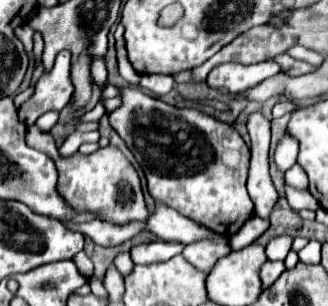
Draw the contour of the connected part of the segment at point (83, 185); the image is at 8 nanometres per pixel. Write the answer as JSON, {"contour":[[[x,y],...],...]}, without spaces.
{"contour":[[[29,126],[26,132],[26,143],[49,156],[59,170],[59,184],[57,190],[59,194],[73,206],[73,208],[83,208],[91,212],[103,212],[105,220],[109,222],[129,222],[129,220],[147,220],[151,214],[143,202],[143,190],[139,176],[131,162],[123,156],[123,152],[115,146],[105,146],[99,148],[93,154],[81,154],[75,152],[73,156],[61,156],[57,152],[54,138],[49,132],[41,132],[37,126]]]}

